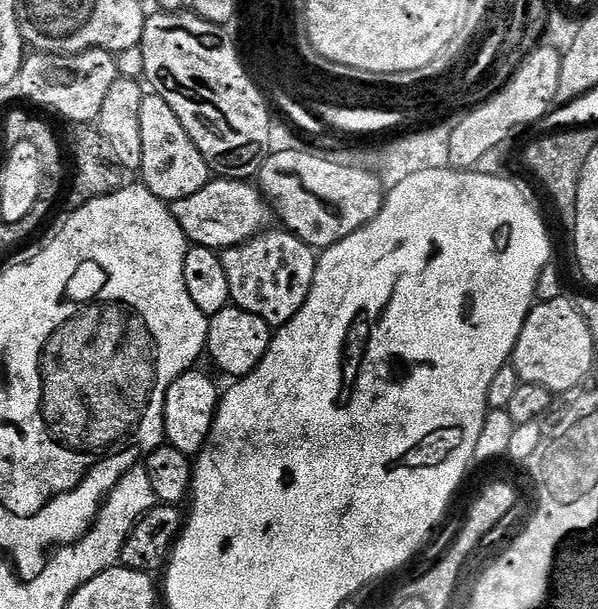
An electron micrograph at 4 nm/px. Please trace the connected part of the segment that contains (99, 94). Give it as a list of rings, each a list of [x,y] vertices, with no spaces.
[[[87,49],[81,53],[33,52],[21,63],[18,86],[36,105],[49,105],[75,123],[92,123],[99,118],[102,102],[116,82],[117,58],[104,49]]]

